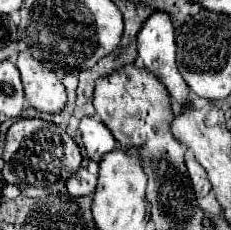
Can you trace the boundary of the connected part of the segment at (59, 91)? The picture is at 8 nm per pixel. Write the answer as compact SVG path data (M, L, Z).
M28 50L18 54L16 66L22 76L26 100L30 102L32 108L40 112L56 114L66 106L68 96L64 84L56 78L52 70L48 70L42 62L38 62Z

